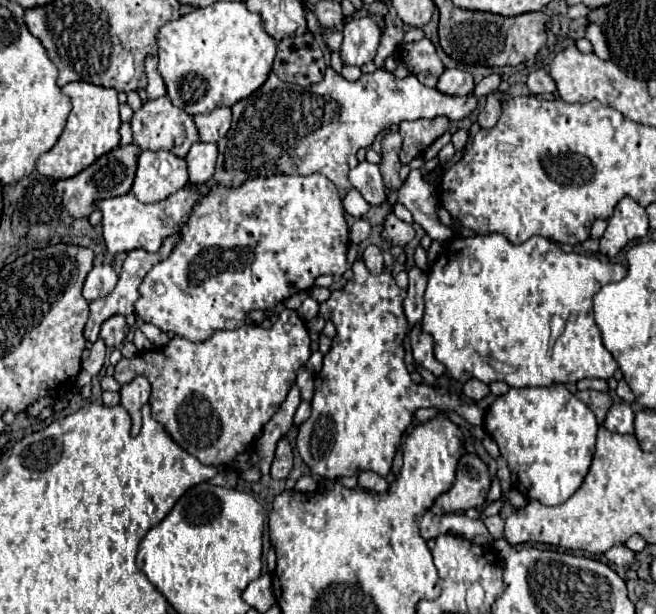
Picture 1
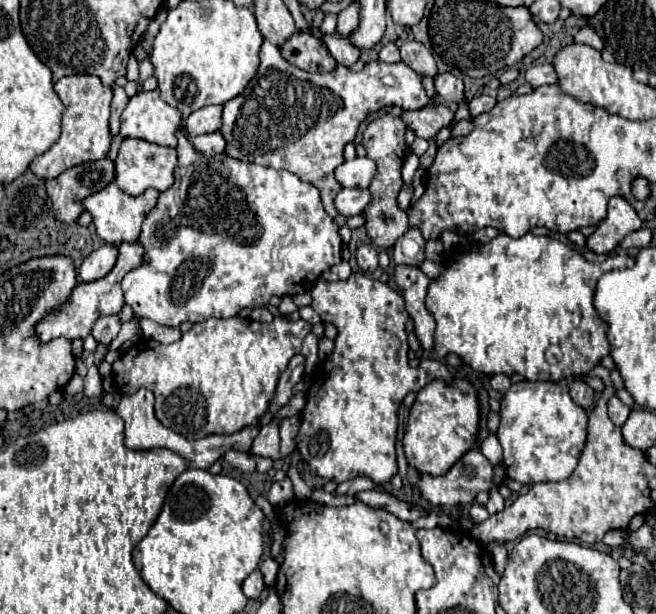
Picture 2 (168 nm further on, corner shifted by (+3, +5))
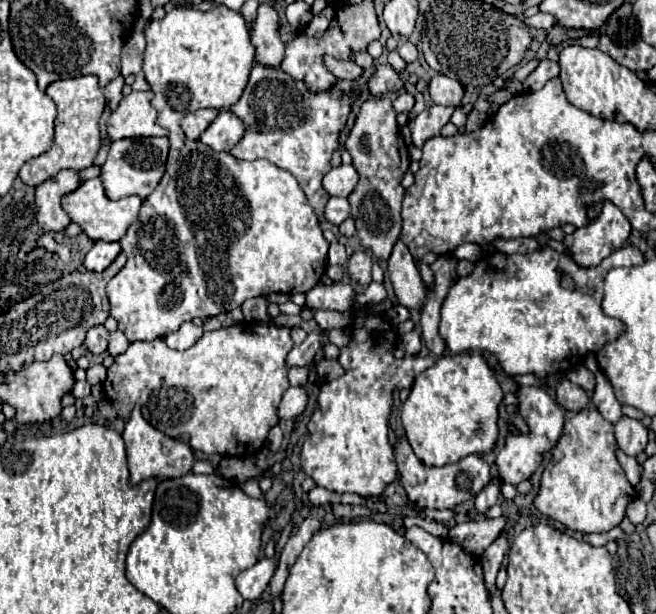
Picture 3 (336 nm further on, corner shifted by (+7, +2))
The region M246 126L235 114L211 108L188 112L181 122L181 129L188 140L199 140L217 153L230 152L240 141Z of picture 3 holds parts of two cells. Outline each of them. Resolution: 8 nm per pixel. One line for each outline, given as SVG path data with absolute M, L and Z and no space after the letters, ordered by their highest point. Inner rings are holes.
M203 108L188 112L181 122L181 129L188 140L199 140L200 135L216 120L220 110Z
M221 110L216 120L200 135L199 142L217 153L230 152L240 141L246 126L235 114Z

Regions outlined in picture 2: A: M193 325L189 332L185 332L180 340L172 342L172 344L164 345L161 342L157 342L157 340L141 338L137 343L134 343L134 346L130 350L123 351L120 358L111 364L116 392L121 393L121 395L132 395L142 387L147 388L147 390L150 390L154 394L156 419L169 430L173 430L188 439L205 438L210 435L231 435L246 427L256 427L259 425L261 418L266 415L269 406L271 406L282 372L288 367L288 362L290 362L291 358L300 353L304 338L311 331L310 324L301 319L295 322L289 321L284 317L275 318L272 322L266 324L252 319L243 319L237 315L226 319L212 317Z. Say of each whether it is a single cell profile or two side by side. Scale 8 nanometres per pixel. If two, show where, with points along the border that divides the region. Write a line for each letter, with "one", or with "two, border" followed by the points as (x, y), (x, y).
A: one

